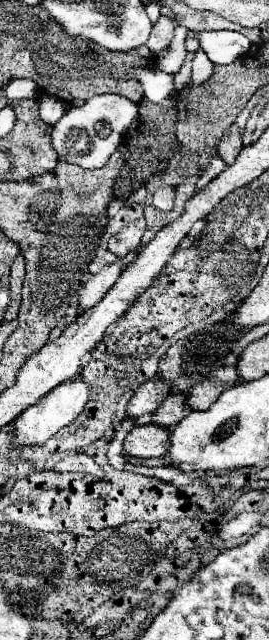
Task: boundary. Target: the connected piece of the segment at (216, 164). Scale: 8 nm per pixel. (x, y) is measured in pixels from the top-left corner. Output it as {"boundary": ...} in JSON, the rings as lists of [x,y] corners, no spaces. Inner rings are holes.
{"boundary":[[[215,155],[215,157],[209,161],[209,165],[205,167],[205,171],[201,173],[201,177],[199,177],[199,181],[197,181],[197,189],[203,189],[203,187],[205,187],[209,181],[213,181],[225,167],[227,167],[227,163],[221,161],[219,155]]]}

